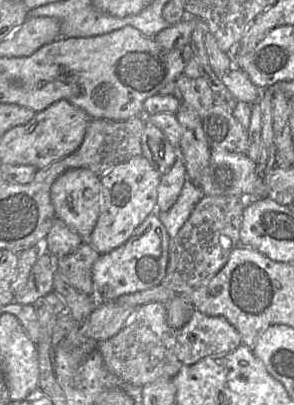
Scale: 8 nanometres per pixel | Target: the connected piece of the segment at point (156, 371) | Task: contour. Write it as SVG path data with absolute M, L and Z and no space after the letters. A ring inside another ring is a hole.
M150 302L137 307L130 315L128 324L115 336L97 343L97 350L103 357L106 368L124 381L143 387L159 378L173 378L183 368L210 357L234 351L242 345L241 336L236 329L223 317L207 316L194 310L189 321L181 328L171 327L166 318L165 304Z

